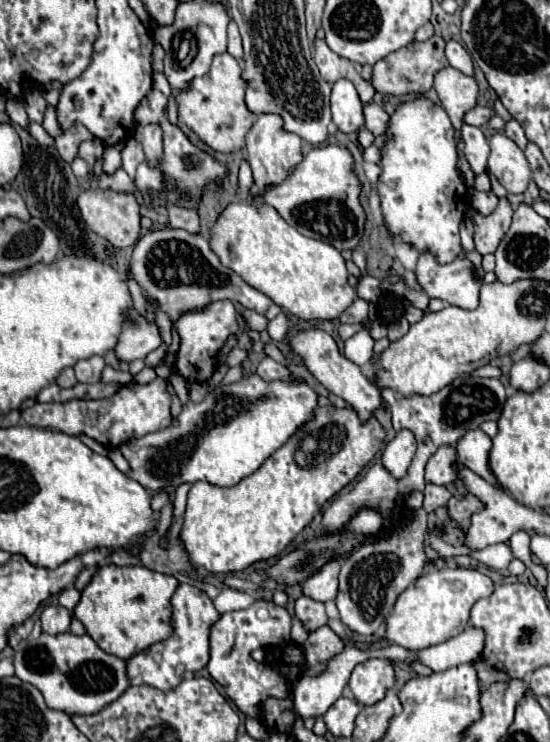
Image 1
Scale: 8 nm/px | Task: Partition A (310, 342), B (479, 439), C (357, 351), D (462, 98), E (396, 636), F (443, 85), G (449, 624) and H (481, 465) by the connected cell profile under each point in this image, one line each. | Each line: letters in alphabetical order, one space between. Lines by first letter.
A
B H
C
D F
E G

